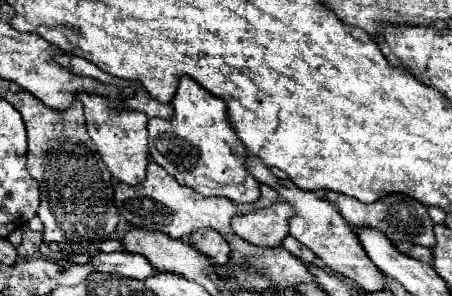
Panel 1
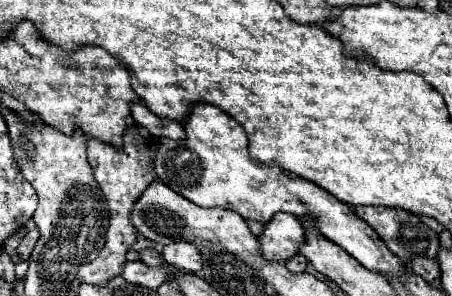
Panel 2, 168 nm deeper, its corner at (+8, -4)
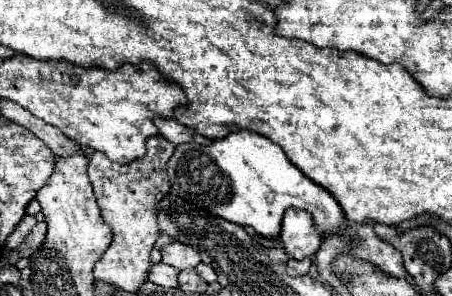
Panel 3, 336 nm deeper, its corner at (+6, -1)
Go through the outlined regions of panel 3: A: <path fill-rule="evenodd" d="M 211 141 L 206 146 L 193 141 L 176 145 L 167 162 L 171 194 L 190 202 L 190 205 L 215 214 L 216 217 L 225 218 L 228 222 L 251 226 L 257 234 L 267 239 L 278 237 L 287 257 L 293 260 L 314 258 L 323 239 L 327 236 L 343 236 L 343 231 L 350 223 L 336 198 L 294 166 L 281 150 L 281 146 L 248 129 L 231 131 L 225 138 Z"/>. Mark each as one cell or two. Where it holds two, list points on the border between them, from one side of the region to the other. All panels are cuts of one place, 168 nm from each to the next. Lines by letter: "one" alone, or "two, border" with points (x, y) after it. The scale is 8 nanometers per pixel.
A: two, border (278, 236), (282, 214), (290, 206), (303, 209), (313, 221), (313, 227), (323, 238)

